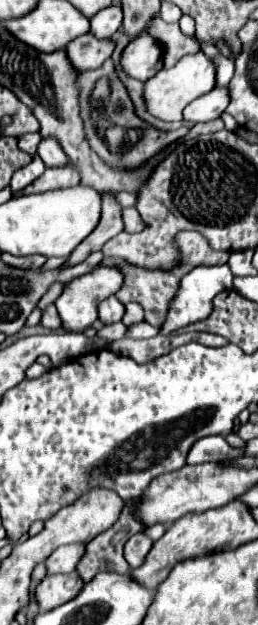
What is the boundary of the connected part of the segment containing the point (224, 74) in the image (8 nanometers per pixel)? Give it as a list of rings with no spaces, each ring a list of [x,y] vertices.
[[[196,40],[201,46],[202,51],[214,62],[216,66],[216,87],[227,86],[232,79],[235,71],[234,62],[223,57],[216,47],[209,43]]]

